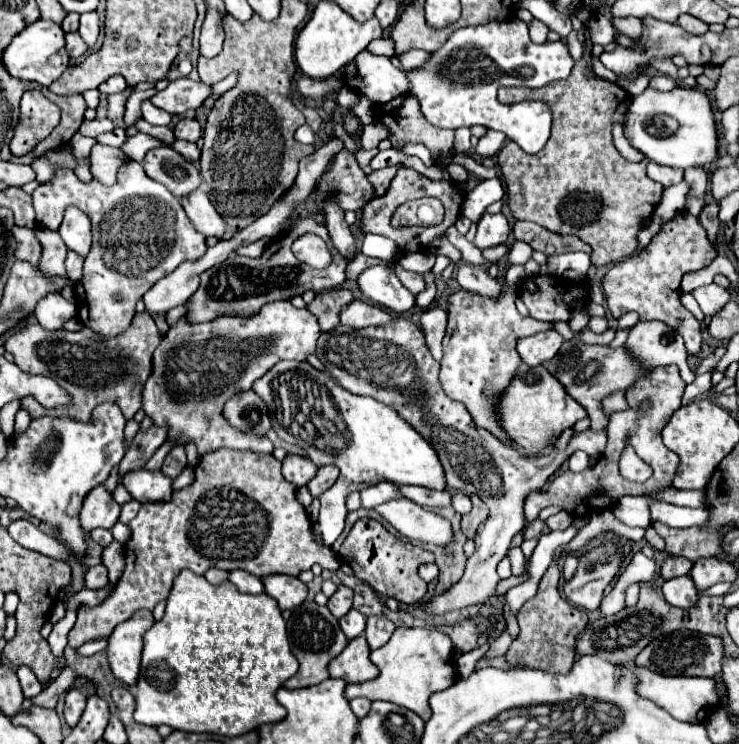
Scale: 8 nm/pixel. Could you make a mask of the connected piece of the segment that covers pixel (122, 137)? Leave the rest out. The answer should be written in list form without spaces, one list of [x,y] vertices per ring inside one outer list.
[[[123,128],[114,129],[111,132],[98,135],[96,140],[101,144],[120,148],[123,144],[125,144],[125,140],[127,140],[127,134],[125,134],[125,129]]]

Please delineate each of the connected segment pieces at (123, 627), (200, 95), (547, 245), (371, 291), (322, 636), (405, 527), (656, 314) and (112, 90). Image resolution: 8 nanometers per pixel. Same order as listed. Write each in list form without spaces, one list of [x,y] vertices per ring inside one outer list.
[[[139,610],[127,622],[115,626],[107,644],[107,658],[113,676],[127,684],[135,686],[141,664],[143,634],[153,626],[153,614],[149,610]]]
[[[179,78],[169,82],[169,86],[157,92],[151,98],[151,104],[163,108],[171,114],[183,114],[187,110],[195,110],[209,96],[209,86],[203,82],[193,82],[189,78]]]
[[[515,222],[513,236],[517,240],[527,242],[533,250],[539,250],[547,256],[577,252],[577,250],[591,254],[591,248],[587,244],[583,244],[577,236],[559,236],[559,234],[553,234],[547,228],[533,224],[533,222]]]
[[[385,264],[365,268],[357,276],[357,286],[373,304],[381,304],[391,312],[401,314],[415,306],[415,296],[403,288],[403,284]]]
[[[303,602],[291,612],[291,618],[287,620],[287,634],[291,642],[291,652],[299,660],[299,670],[283,684],[285,688],[307,688],[327,680],[327,664],[347,646],[347,638],[341,632],[337,618],[329,612],[327,606],[317,606],[315,602]]]
[[[395,498],[387,504],[377,506],[377,512],[403,536],[419,542],[429,542],[437,546],[447,546],[453,540],[451,522],[419,504]]]
[[[689,212],[675,214],[673,220],[665,222],[649,242],[645,250],[631,254],[629,258],[617,262],[603,280],[603,292],[607,306],[615,318],[623,312],[635,310],[641,320],[663,320],[665,324],[679,330],[685,340],[687,352],[697,354],[701,348],[701,324],[689,310],[683,310],[679,302],[679,282],[683,274],[705,268],[717,256],[715,248],[709,244],[703,226]]]
[[[113,76],[113,78],[105,80],[105,82],[99,86],[99,92],[101,92],[103,96],[107,96],[107,94],[117,94],[117,92],[123,92],[125,88],[127,88],[125,78],[123,78],[123,76]]]

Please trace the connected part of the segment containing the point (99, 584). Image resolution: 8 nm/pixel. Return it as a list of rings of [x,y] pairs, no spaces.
[[[93,566],[93,568],[87,568],[85,572],[85,588],[89,590],[99,590],[99,588],[105,588],[109,584],[107,580],[107,568],[105,566]]]

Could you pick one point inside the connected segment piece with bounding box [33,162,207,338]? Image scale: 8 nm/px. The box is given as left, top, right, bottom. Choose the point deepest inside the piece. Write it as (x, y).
(141, 233)

